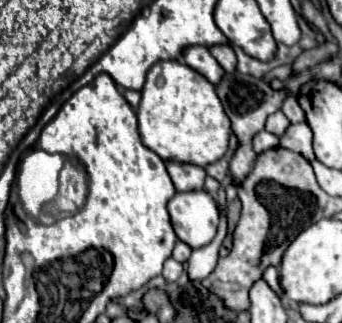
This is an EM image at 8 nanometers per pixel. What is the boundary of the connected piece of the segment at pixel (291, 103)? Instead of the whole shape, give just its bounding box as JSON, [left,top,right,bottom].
[281,97,305,123]

